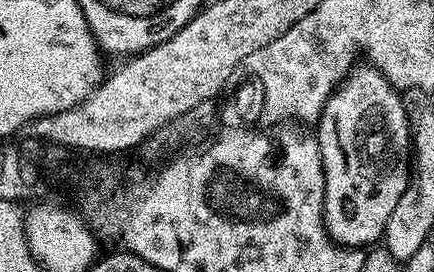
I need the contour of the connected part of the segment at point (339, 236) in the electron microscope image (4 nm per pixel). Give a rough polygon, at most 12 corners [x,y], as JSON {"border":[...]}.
{"border":[[352,67],[318,118],[323,226],[382,241],[413,137],[400,89]]}

